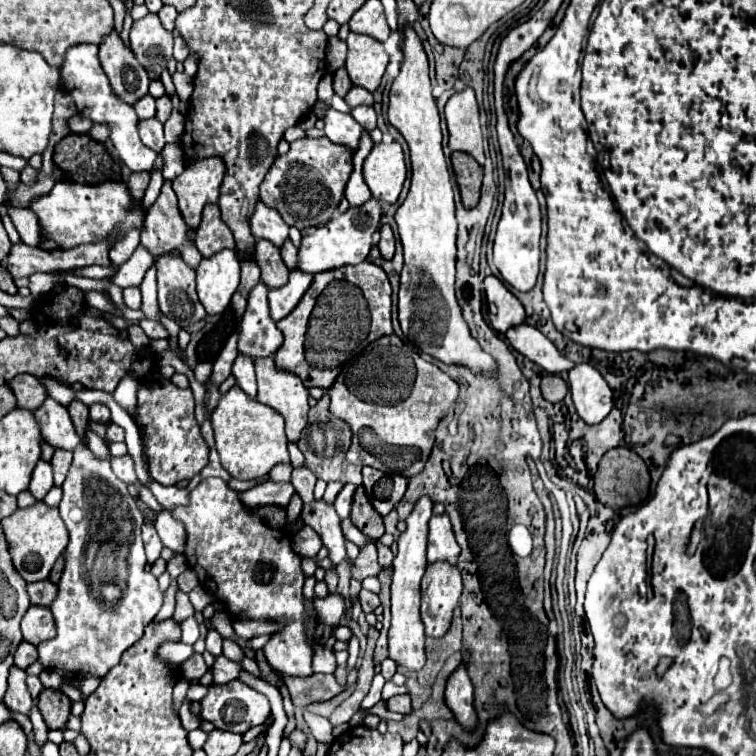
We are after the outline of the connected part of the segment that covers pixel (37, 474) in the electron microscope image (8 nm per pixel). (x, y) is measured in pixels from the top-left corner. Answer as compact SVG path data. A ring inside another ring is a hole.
M38 461L34 473L32 473L32 481L30 481L30 487L28 491L34 495L36 501L42 501L44 495L52 489L52 465L46 463L46 461Z

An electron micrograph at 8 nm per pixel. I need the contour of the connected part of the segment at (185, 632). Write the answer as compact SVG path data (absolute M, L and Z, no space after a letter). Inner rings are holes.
M188 617L186 621L182 621L182 643L194 645L196 639L200 637L200 629L198 629L198 621L194 617Z

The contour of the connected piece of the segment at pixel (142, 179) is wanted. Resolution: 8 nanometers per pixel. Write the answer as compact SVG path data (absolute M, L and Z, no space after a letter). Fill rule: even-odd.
M136 173L136 175L130 175L128 179L128 187L130 187L130 195L134 195L134 199L142 199L144 197L144 191L150 183L150 173Z

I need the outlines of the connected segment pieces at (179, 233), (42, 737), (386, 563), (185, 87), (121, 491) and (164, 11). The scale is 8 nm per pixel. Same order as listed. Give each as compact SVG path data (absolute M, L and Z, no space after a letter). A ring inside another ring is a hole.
M164 183L160 197L150 207L140 243L152 255L162 255L166 251L178 249L182 259L188 265L192 265L193 269L199 265L202 255L196 251L194 243L190 243L188 239L188 227L178 211L176 193L172 191L172 183Z
M36 705L30 711L30 721L32 721L32 731L34 731L36 745L38 745L38 749L42 749L44 743L48 741L48 737L46 737L48 735L48 727L46 727L46 723L44 723L44 719L42 719L42 715L40 715Z
M376 541L376 549L378 549L378 561L380 561L380 565L382 567L390 567L392 565L392 559L394 559L390 547L386 547L380 541Z
M176 71L172 75L172 81L174 81L174 87L176 87L176 93L178 93L180 101L188 101L190 95L192 95L192 79L186 73Z
M86 445L76 447L74 461L62 485L62 491L64 491L64 497L58 509L70 533L70 543L64 549L64 569L58 583L58 595L54 603L50 605L56 627L58 627L58 635L38 645L38 655L40 655L38 661L48 671L56 671L62 677L72 679L72 681L82 681L88 677L104 677L114 665L120 663L122 653L130 649L142 637L146 623L150 623L160 611L162 593L158 589L156 577L148 573L146 569L148 563L146 563L144 545L140 537L140 527L144 521L142 513L136 509L134 503L130 511L130 503L126 503L126 499L132 499L132 497L126 489L126 483L122 483L112 473L110 457L98 459Z
M164 5L164 7L160 9L158 17L160 17L160 21L162 21L164 29L174 31L174 19L176 19L176 15L178 15L178 11L176 11L174 7L170 7L170 5Z

